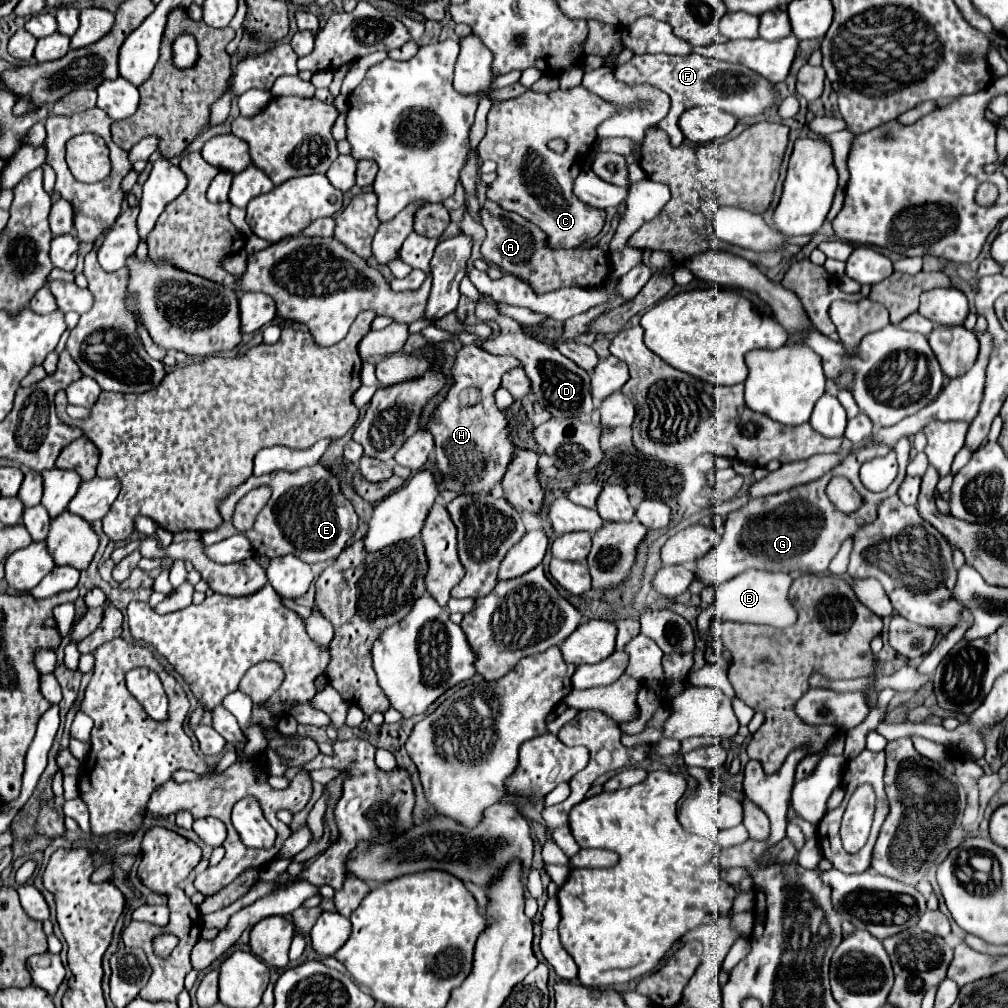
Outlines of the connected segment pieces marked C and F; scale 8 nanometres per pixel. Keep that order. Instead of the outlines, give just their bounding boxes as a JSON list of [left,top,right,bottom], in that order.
[[478,84,616,248],[614,54,772,146]]

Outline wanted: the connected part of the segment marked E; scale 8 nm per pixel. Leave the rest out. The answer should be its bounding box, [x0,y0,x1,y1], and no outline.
[202,464,358,564]

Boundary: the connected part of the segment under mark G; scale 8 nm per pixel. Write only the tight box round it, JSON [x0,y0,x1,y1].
[696,438,910,588]

